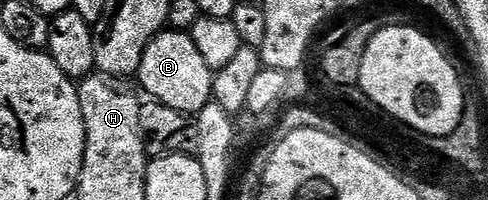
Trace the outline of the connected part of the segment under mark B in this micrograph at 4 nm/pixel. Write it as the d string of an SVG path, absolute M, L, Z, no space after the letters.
M166 28L155 35L147 52L143 52L135 78L141 81L142 88L149 93L152 101L167 104L167 108L175 108L175 112L196 116L213 101L214 73L214 70L207 68L199 48L195 48L192 33Z

